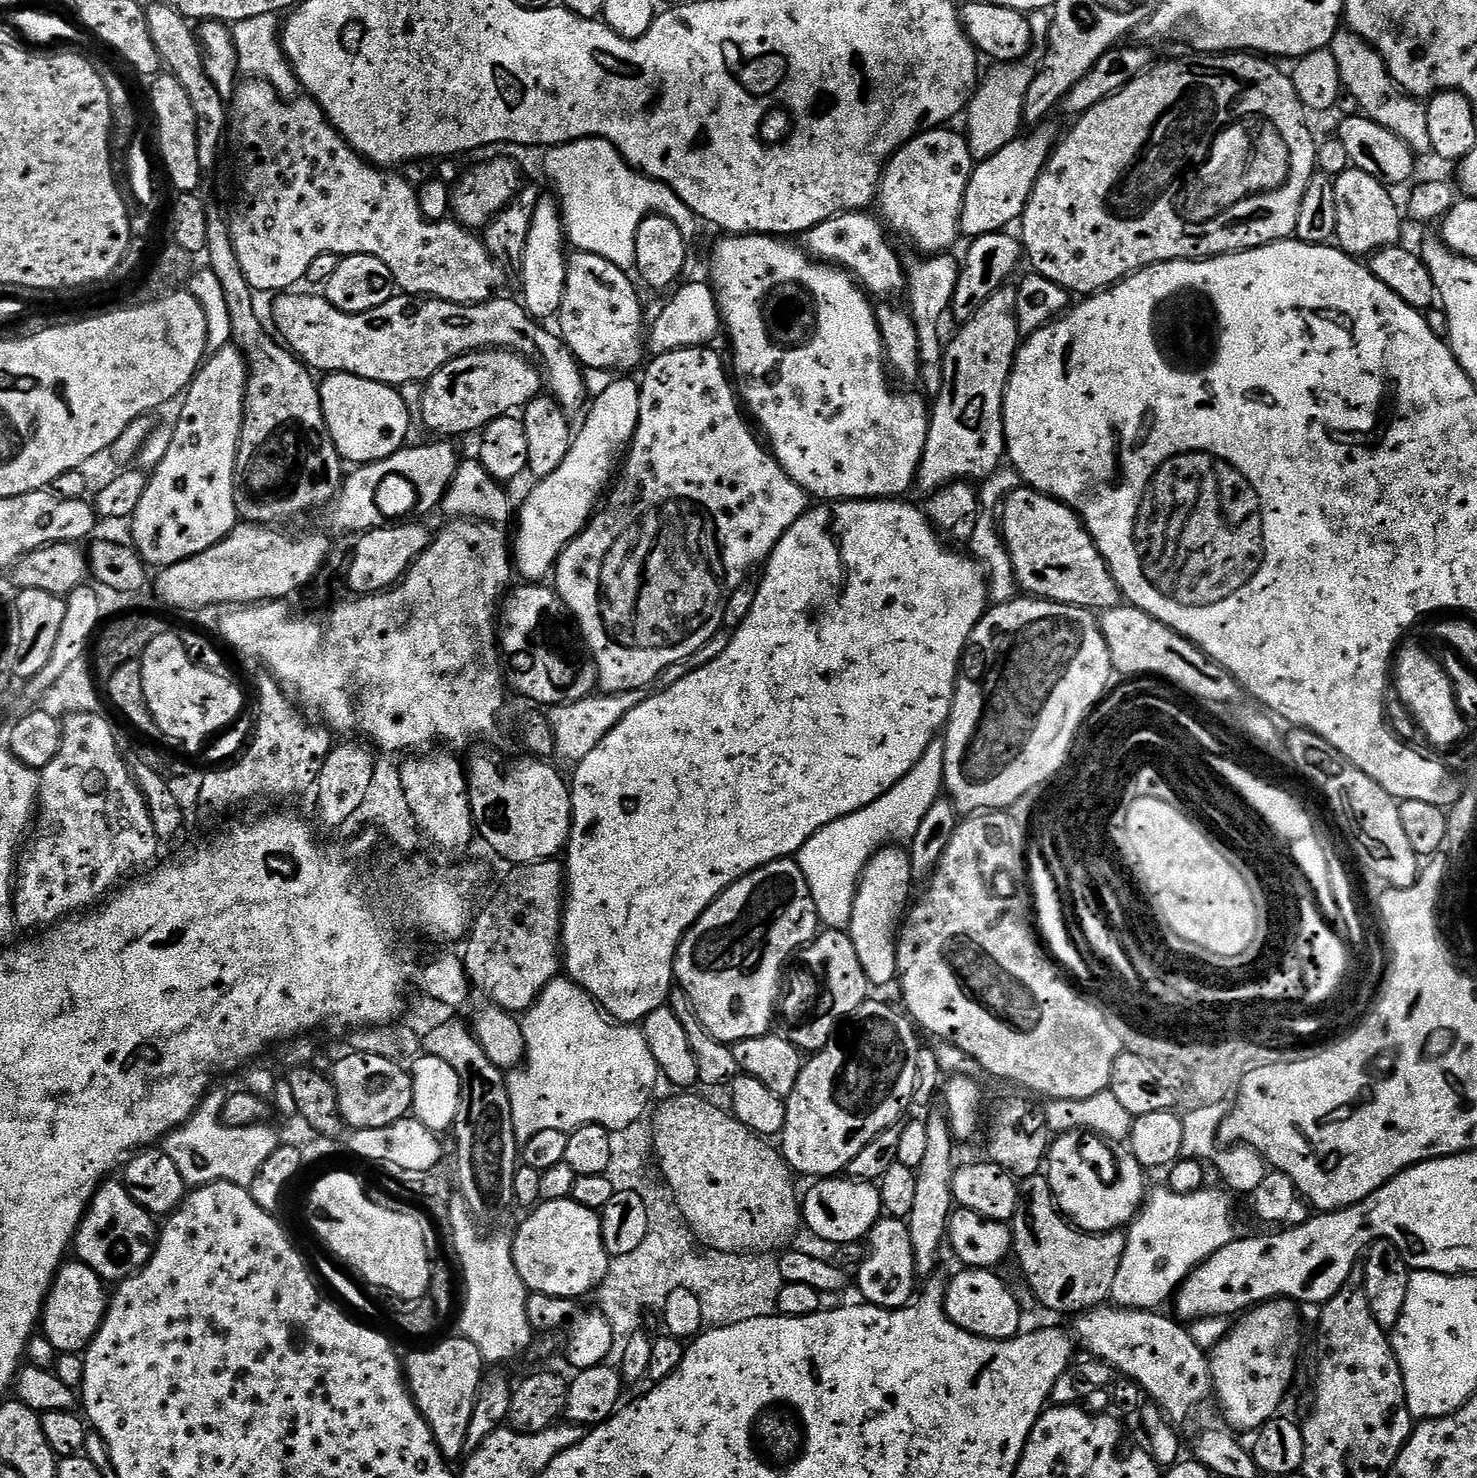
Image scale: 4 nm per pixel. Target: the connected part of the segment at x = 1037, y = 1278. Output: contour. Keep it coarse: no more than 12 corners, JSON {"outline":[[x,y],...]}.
{"outline":[[1044,1174],[1017,1183],[1014,1256],[1052,1312],[1107,1305],[1123,1231],[1082,1232]]}

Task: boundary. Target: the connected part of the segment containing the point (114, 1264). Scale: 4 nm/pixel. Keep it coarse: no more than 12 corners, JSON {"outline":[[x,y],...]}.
{"outline":[[119,1179],[97,1188],[75,1259],[119,1282],[148,1265],[158,1224]]}

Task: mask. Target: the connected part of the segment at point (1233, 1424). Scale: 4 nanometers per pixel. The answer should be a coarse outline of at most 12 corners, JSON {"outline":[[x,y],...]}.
{"outline":[[1296,1301],[1243,1313],[1211,1349],[1214,1400],[1252,1434],[1296,1376]]}

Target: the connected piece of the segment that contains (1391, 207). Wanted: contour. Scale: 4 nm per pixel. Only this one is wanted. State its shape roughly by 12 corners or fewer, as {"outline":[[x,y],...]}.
{"outline":[[1349,166],[1334,180],[1335,243],[1367,258],[1400,244],[1386,185]]}

